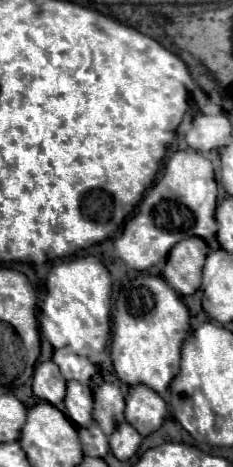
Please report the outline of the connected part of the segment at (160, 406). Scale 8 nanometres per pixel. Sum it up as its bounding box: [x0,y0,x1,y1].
[126,386,166,436]

